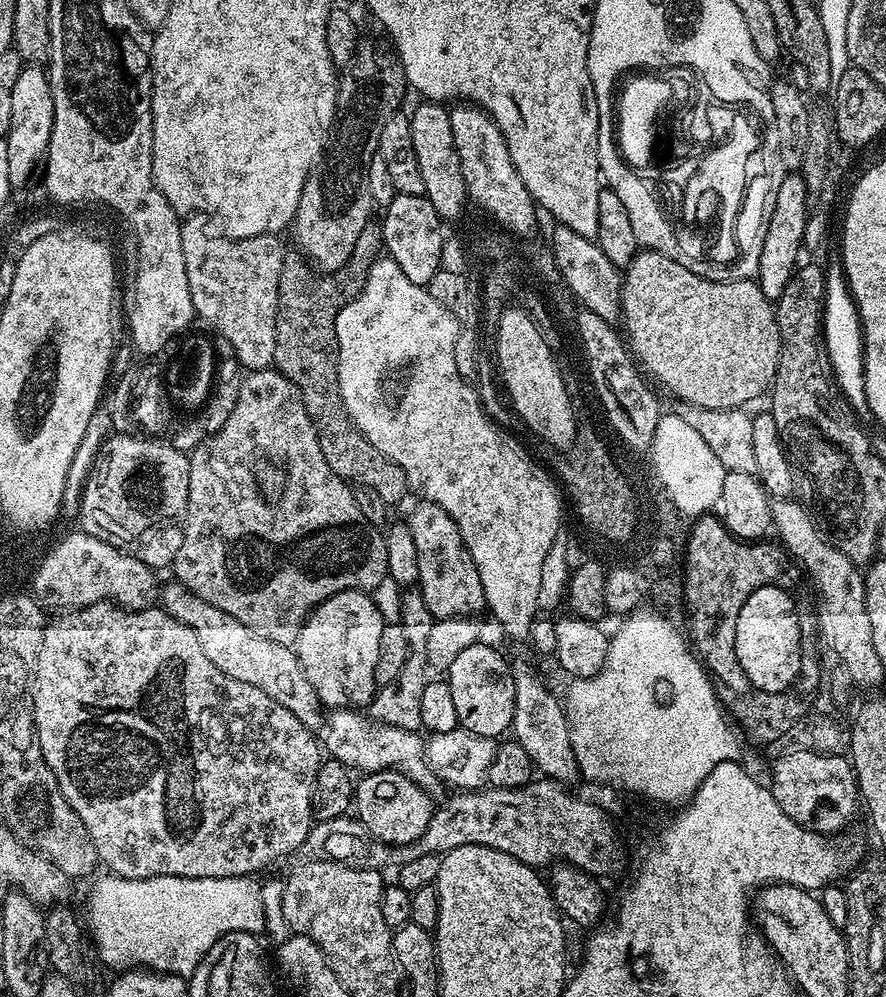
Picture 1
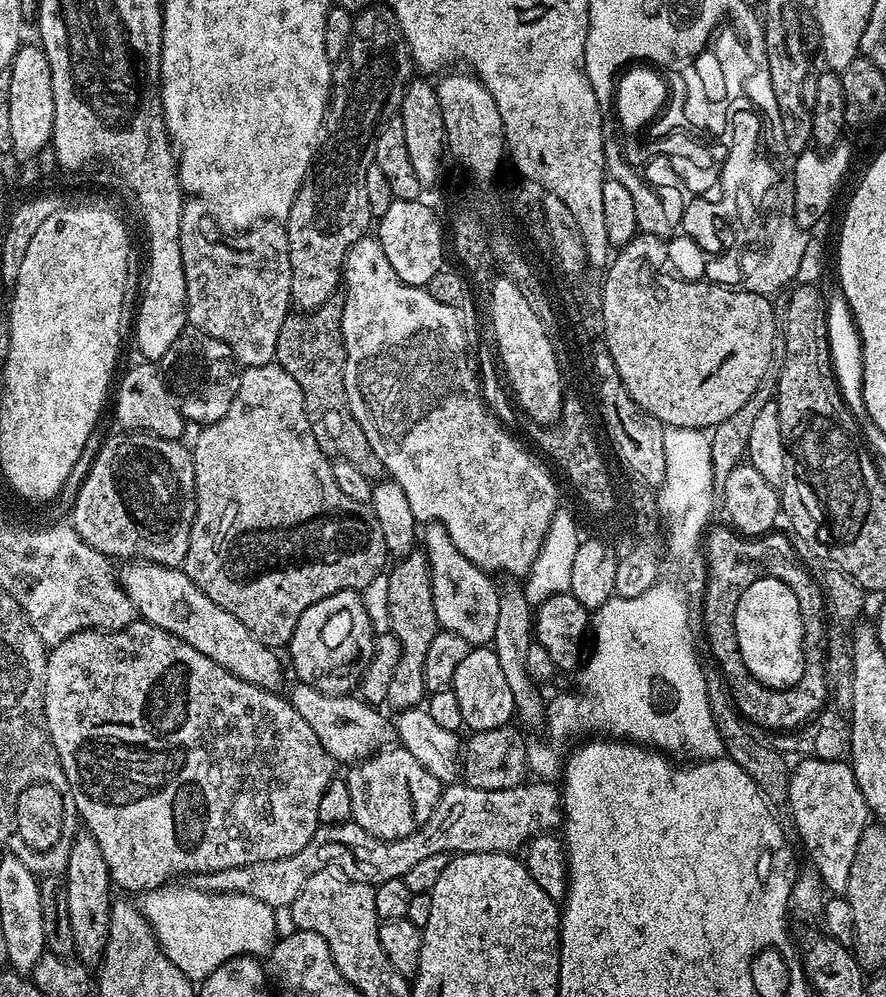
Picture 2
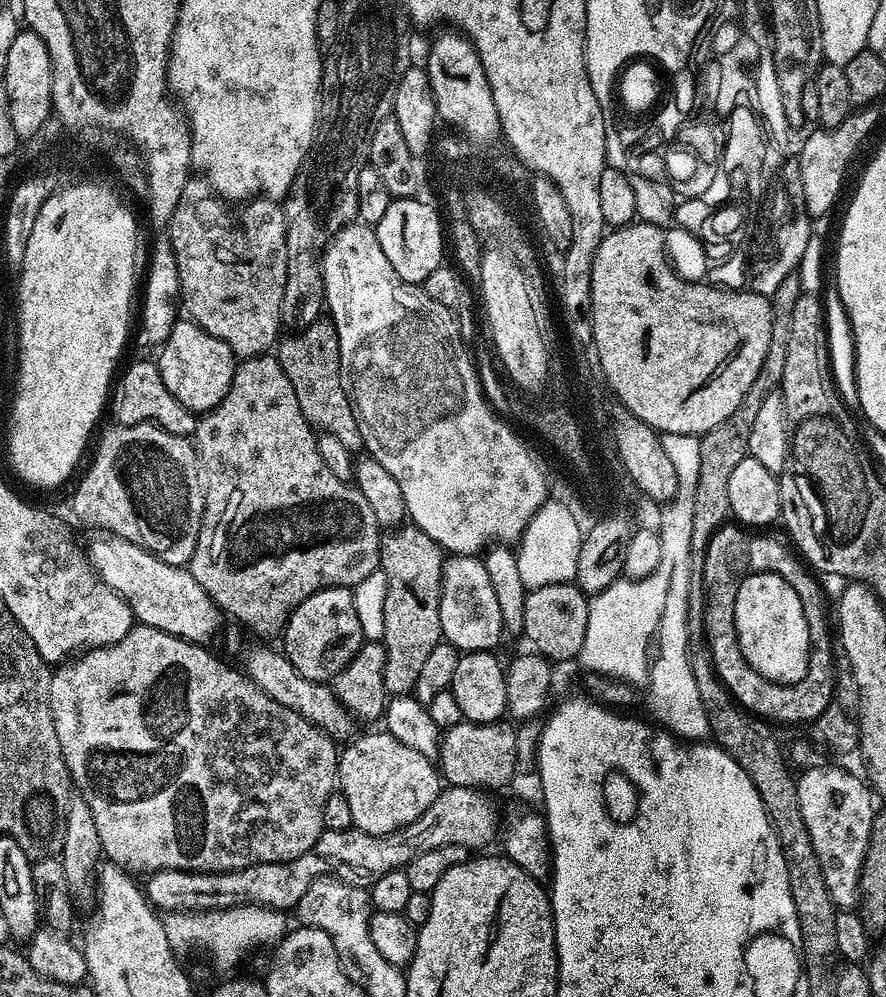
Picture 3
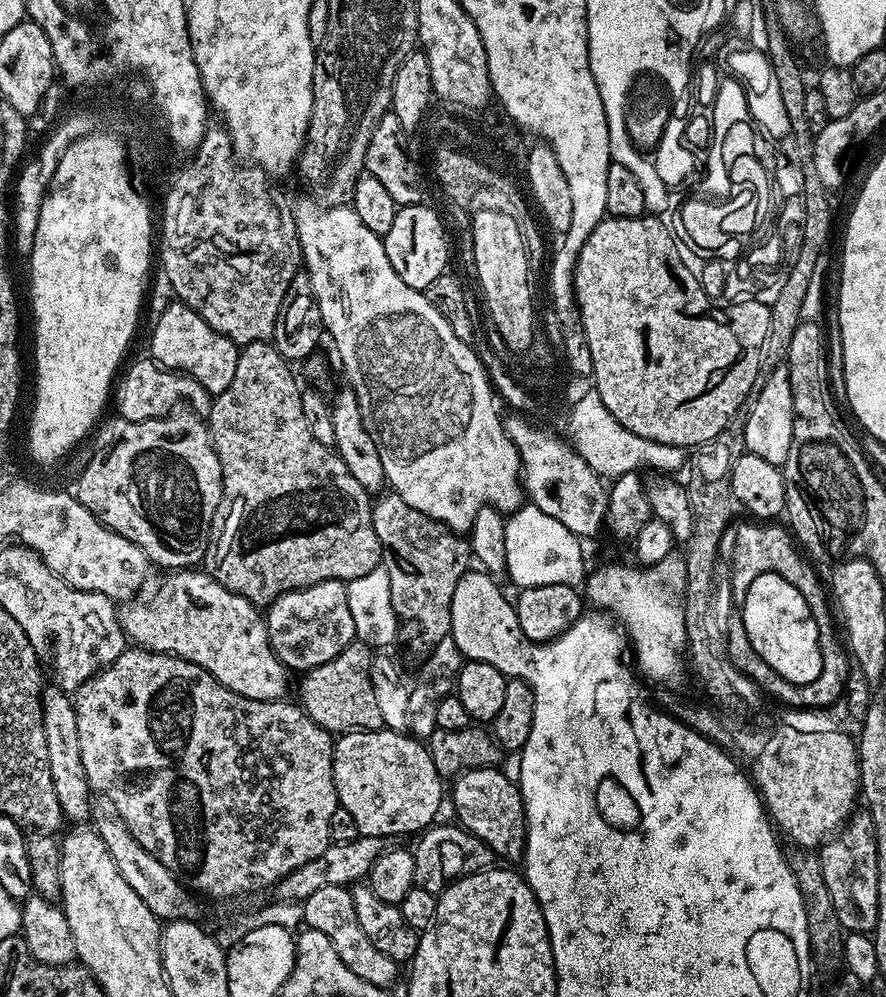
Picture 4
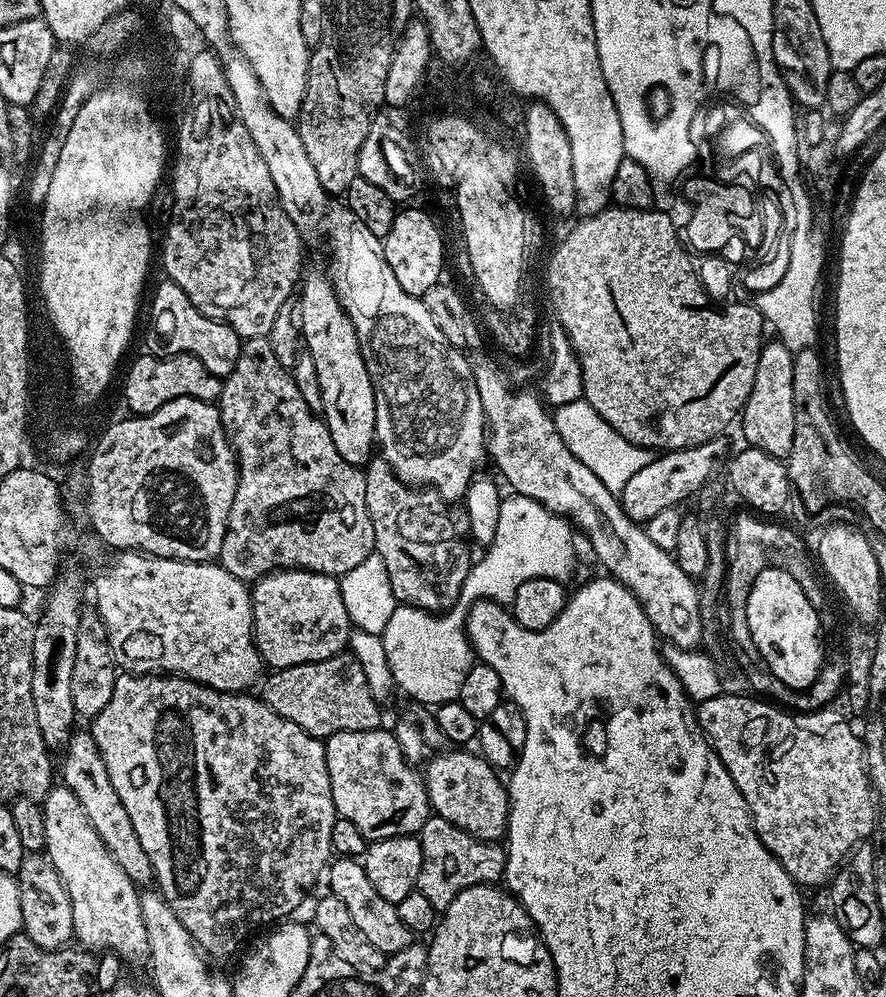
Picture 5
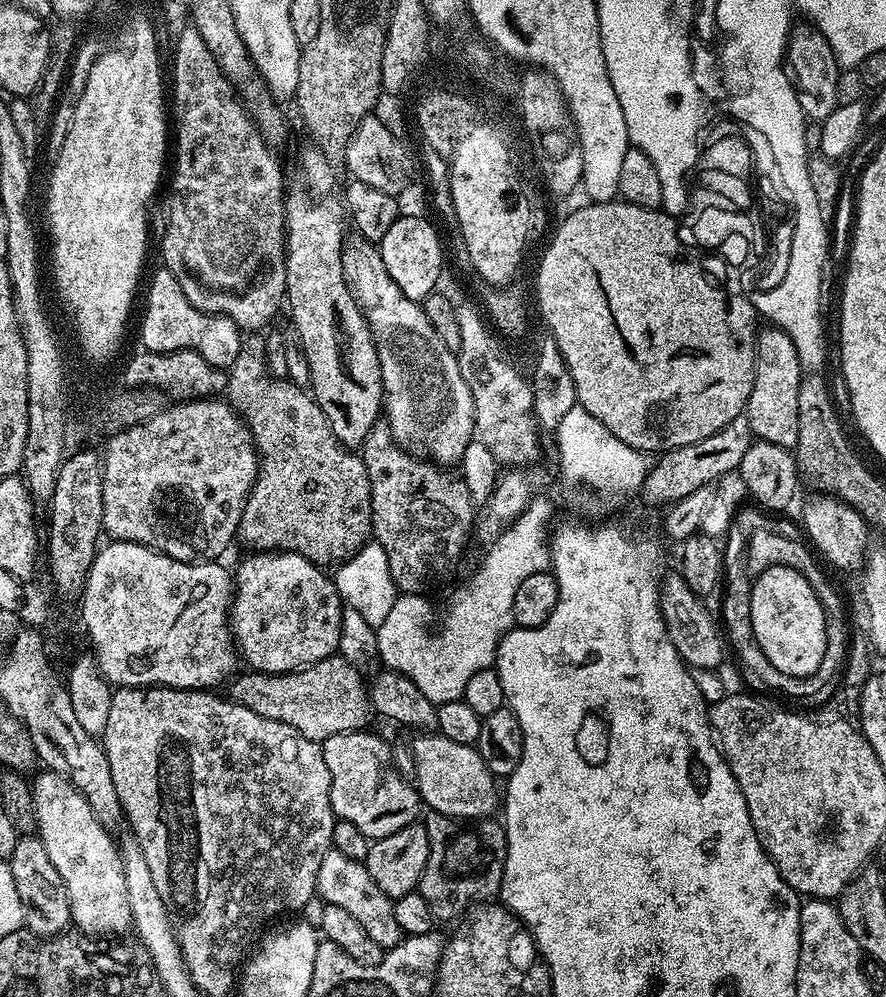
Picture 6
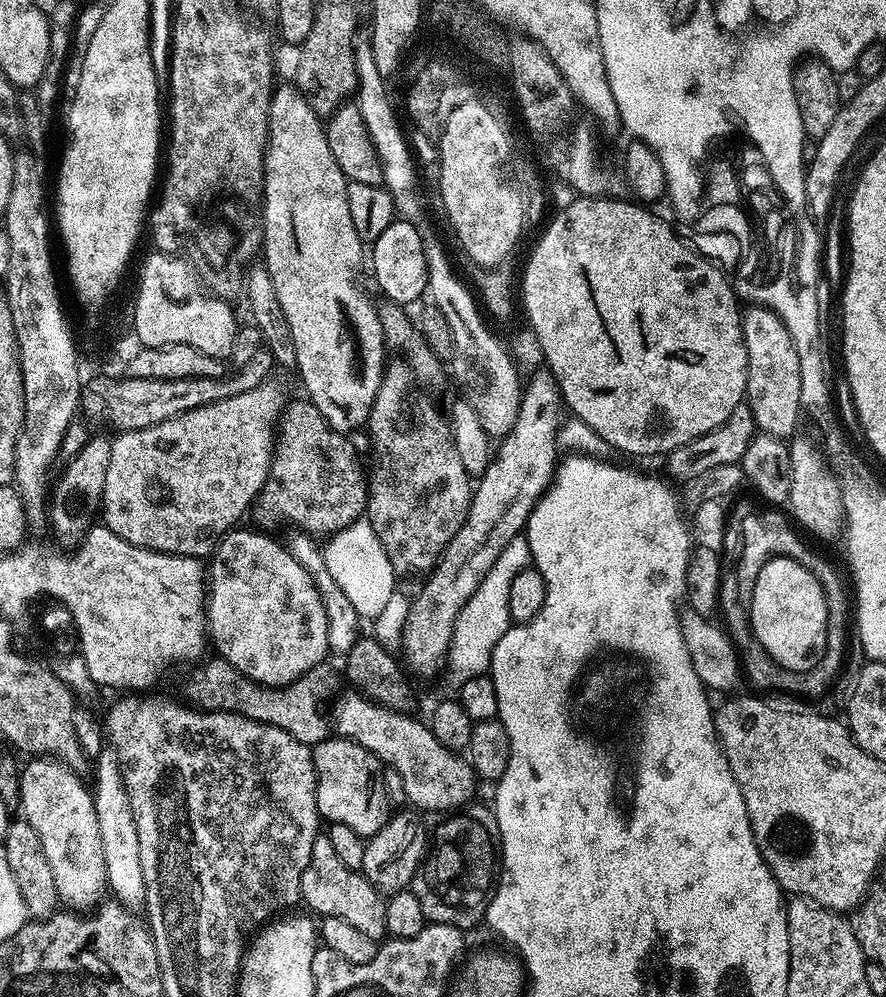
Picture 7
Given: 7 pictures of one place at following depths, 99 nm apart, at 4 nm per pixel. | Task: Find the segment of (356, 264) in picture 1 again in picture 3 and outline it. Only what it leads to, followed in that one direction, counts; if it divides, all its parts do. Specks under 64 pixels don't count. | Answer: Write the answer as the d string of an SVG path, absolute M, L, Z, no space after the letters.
M321 318L315 320L310 327L304 328L295 334L288 334L279 341L278 359L286 378L290 378L290 386L294 386L294 394L298 394L298 406L302 406L302 414L312 425L313 429L335 437L351 450L364 448L364 439L360 433L360 427L356 421L356 415L352 409L352 403L344 389L344 380L340 377L340 347L338 346L338 334L331 319Z

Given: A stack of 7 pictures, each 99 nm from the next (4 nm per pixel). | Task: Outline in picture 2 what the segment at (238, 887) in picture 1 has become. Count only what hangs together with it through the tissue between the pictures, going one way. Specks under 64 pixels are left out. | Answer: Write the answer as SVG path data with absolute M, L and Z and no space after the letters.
M195 886L172 887L143 893L142 911L166 958L170 958L188 980L204 981L218 966L235 956L267 957L276 944L276 909L266 906L266 902L237 892L204 892Z

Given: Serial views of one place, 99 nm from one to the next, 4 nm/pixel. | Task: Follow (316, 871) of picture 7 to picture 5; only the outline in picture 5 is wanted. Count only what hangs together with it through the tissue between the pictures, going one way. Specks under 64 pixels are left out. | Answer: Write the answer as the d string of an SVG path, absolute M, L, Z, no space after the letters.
M336 858L329 863L326 869L327 891L336 896L346 905L346 910L351 914L353 921L366 934L366 938L373 946L378 946L385 957L398 954L398 950L406 950L406 946L414 943L414 934L406 930L405 924L398 919L398 910L394 904L386 902L378 890L366 878L363 863L356 858Z

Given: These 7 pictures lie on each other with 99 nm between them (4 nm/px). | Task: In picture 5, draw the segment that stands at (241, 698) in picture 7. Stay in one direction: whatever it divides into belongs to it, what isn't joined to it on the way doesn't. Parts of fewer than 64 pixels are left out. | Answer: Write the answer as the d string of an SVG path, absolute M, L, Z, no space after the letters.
M351 651L339 652L313 664L281 668L268 675L263 677L262 683L259 685L259 688L261 687L260 692L258 691L259 699L268 704L270 710L282 714L282 718L302 726L302 730L306 730L311 736L327 738L339 732L369 732L371 728L381 727L381 705L370 694L370 686L366 686L366 674L362 674L362 666Z

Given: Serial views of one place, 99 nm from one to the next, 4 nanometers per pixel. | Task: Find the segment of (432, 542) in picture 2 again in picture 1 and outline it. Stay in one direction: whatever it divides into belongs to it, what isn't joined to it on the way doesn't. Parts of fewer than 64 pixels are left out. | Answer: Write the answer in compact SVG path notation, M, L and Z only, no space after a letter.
M420 502L413 510L412 517L407 517L406 523L418 550L418 591L422 594L433 621L475 617L480 614L478 612L483 613L486 605L482 582L454 518L450 518L442 506Z

